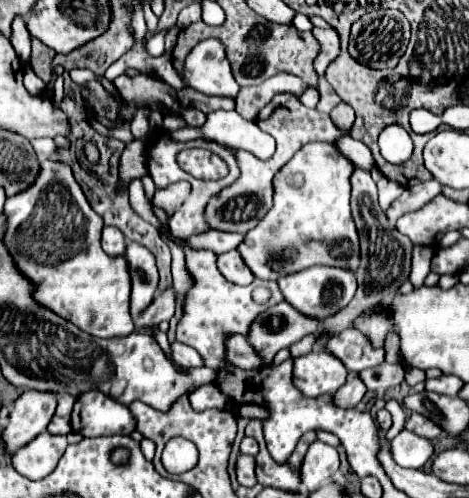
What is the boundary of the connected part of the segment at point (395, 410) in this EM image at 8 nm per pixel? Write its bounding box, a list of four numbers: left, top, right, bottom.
[385,401,407,441]

